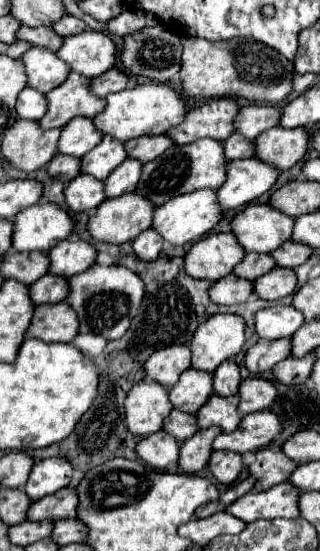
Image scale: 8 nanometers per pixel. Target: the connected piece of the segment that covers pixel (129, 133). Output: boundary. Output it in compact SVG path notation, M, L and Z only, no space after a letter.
M145 83L145 85L129 85L127 89L119 93L111 93L105 97L107 107L103 113L99 113L93 121L95 127L99 127L107 135L115 135L115 139L129 141L133 137L141 135L159 135L167 133L171 127L185 121L187 115L187 103L181 93L171 89L163 83Z

